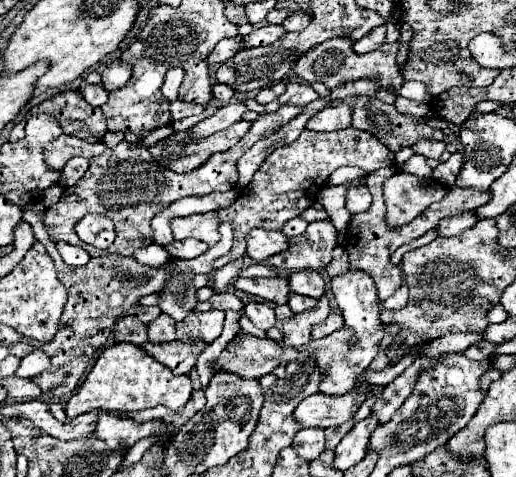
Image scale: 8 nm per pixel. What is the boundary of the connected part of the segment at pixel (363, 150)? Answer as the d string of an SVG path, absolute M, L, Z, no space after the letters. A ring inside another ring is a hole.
M352 126L336 132L312 132L304 130L296 142L274 150L254 172L252 182L242 190L238 200L226 210L218 210L220 220L232 222L234 246L232 250L216 260L214 268L220 268L232 260L238 260L246 254L246 234L252 228L280 230L286 220L300 216L300 212L310 206L316 198L316 192L326 186L328 176L340 166L356 166L364 172L374 172L384 166L394 164L394 154L380 144L372 134L356 130Z

